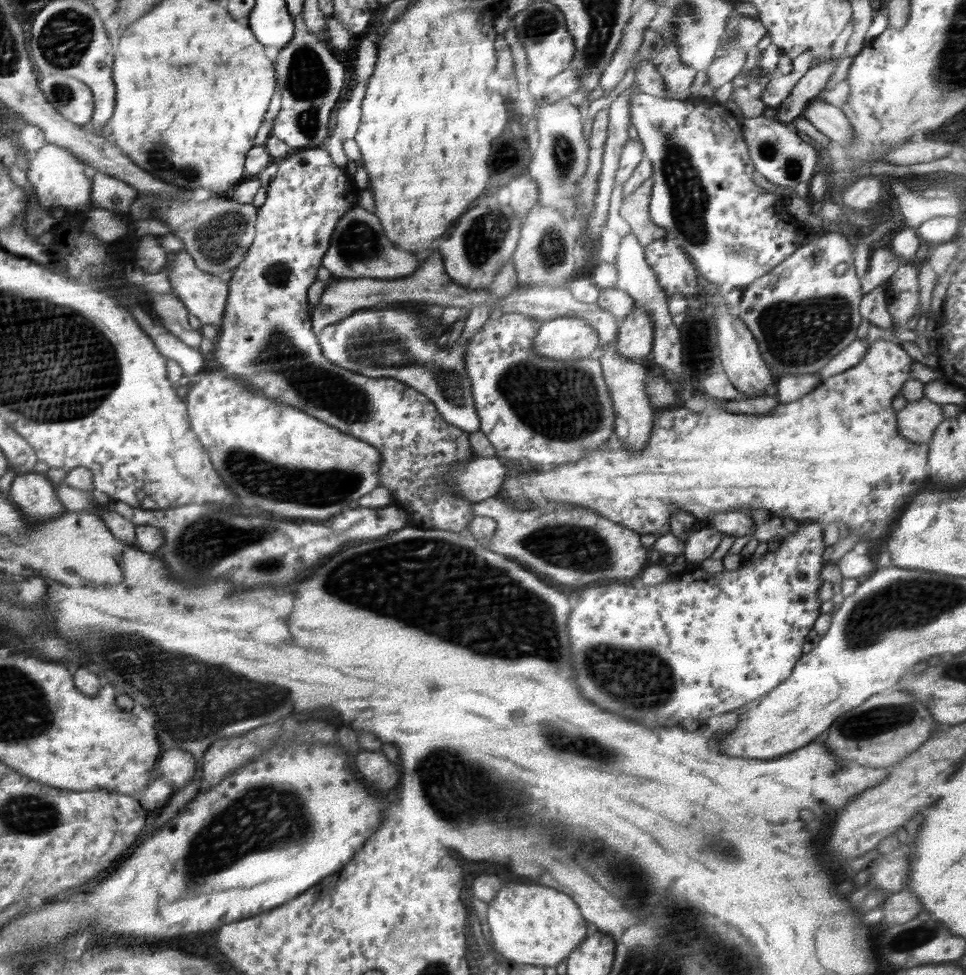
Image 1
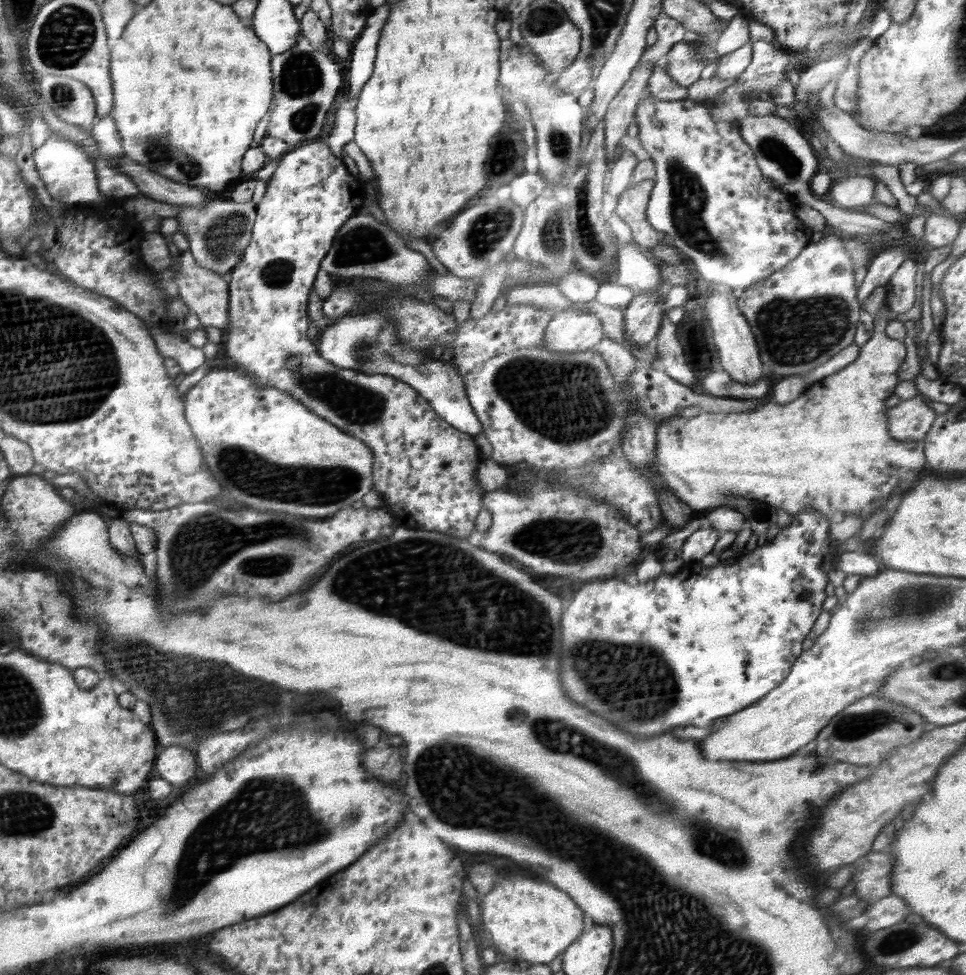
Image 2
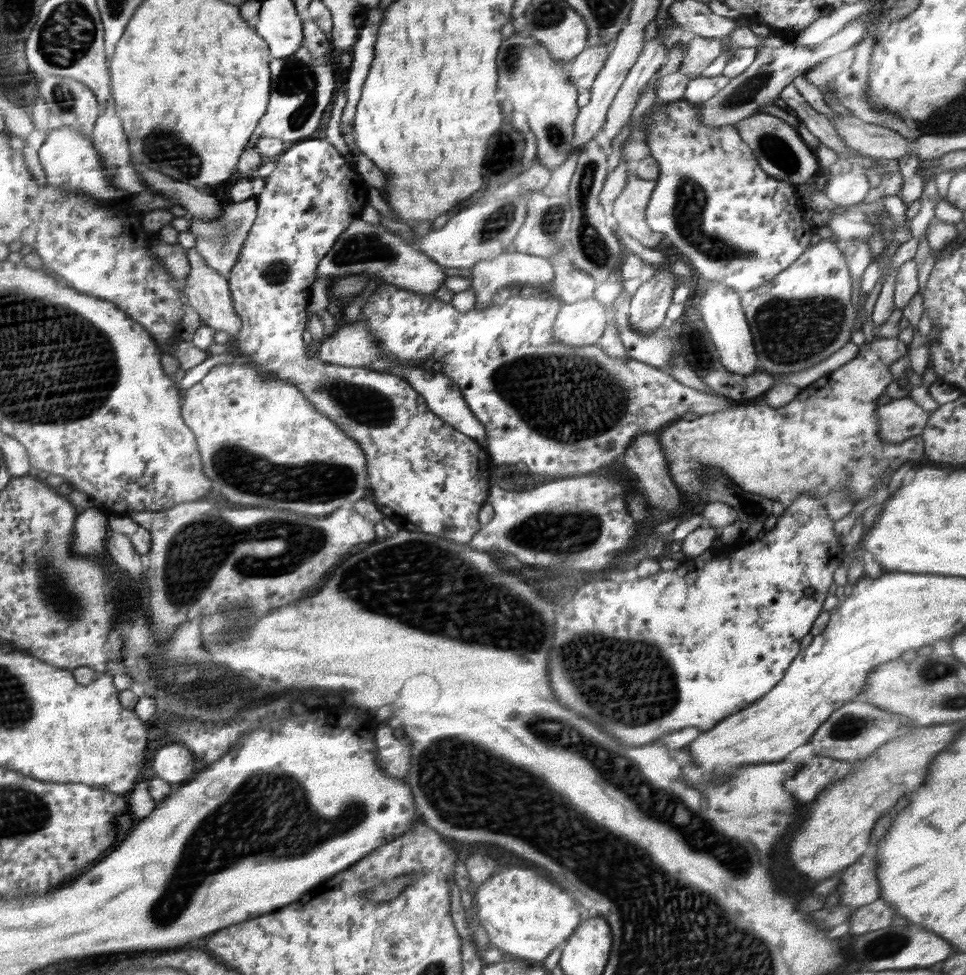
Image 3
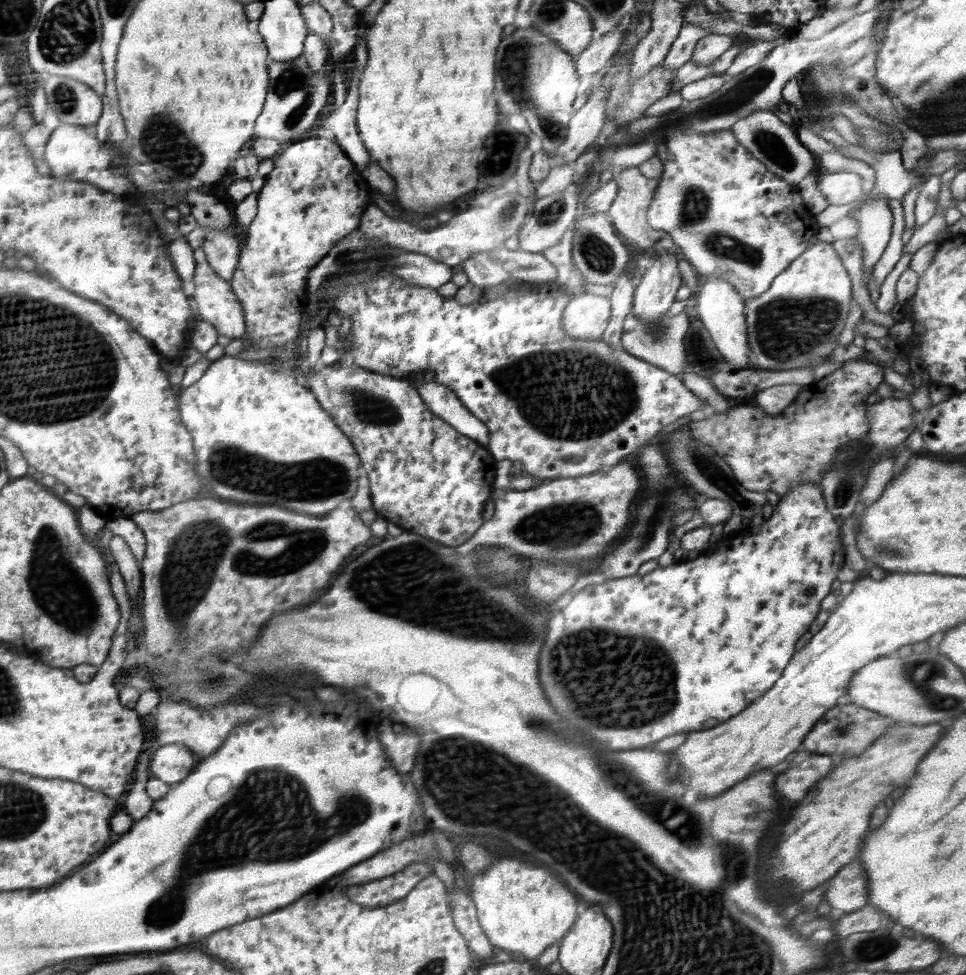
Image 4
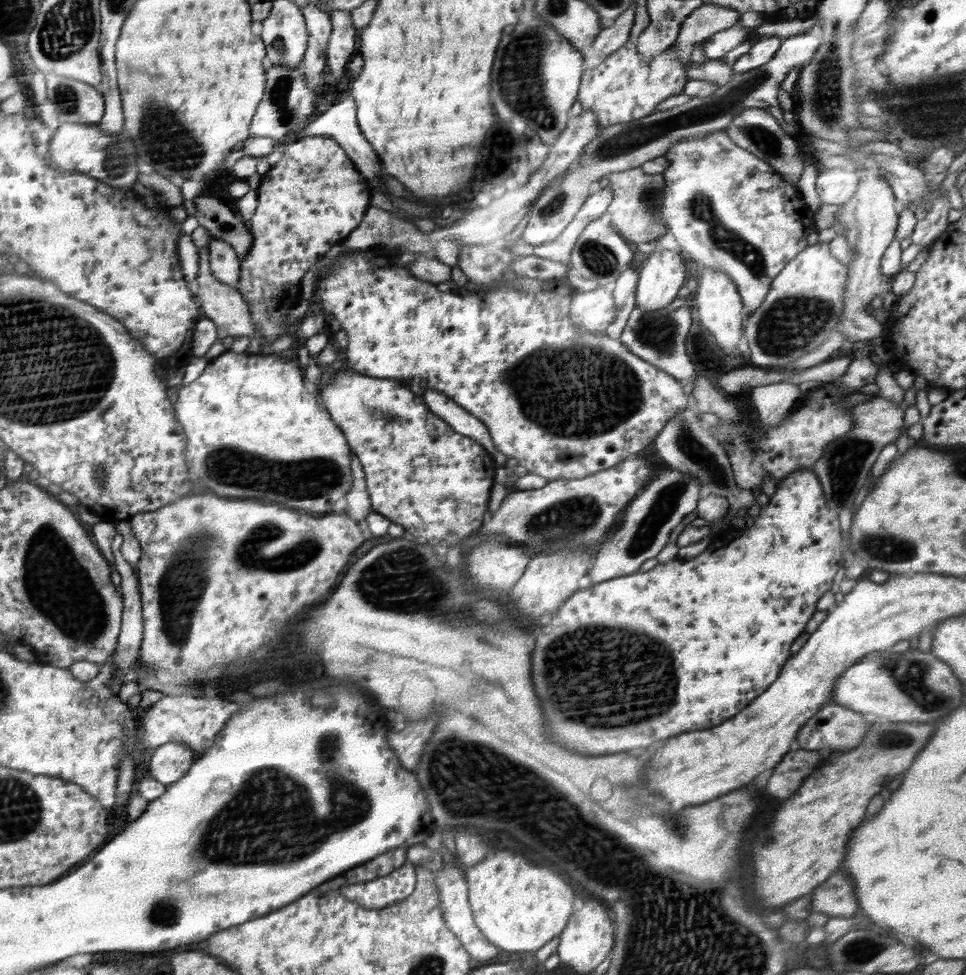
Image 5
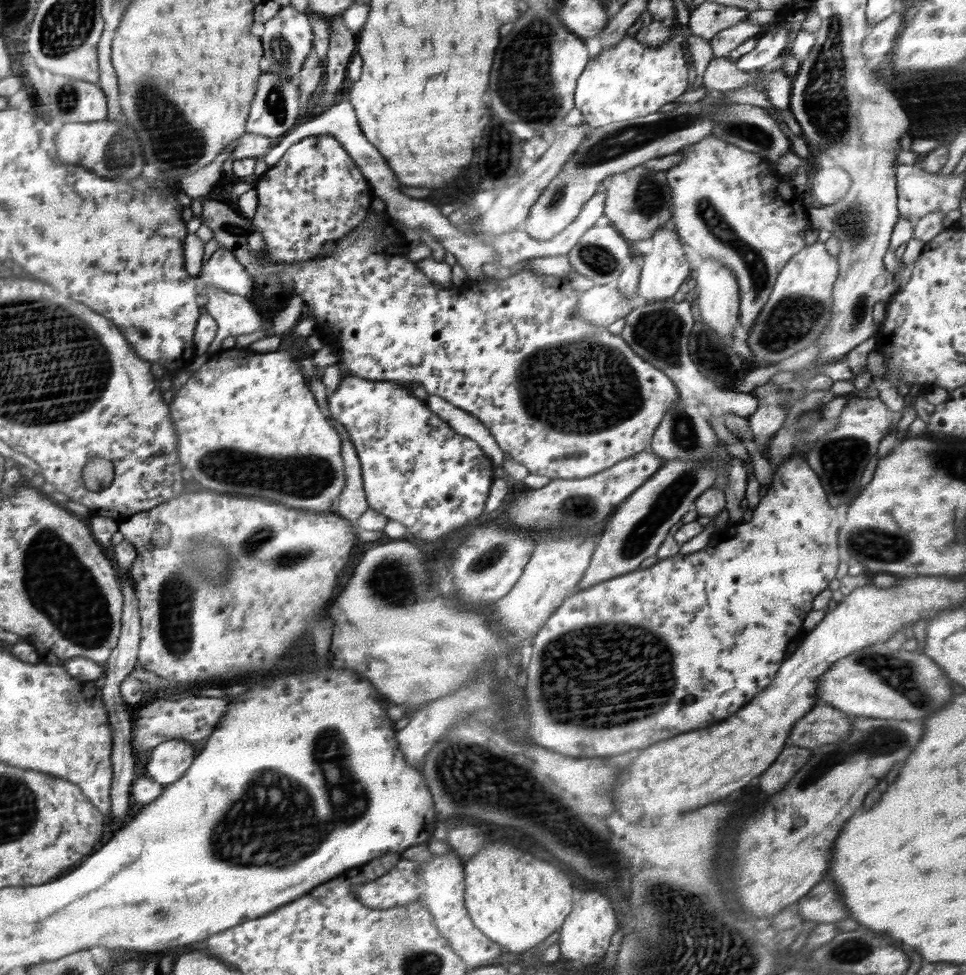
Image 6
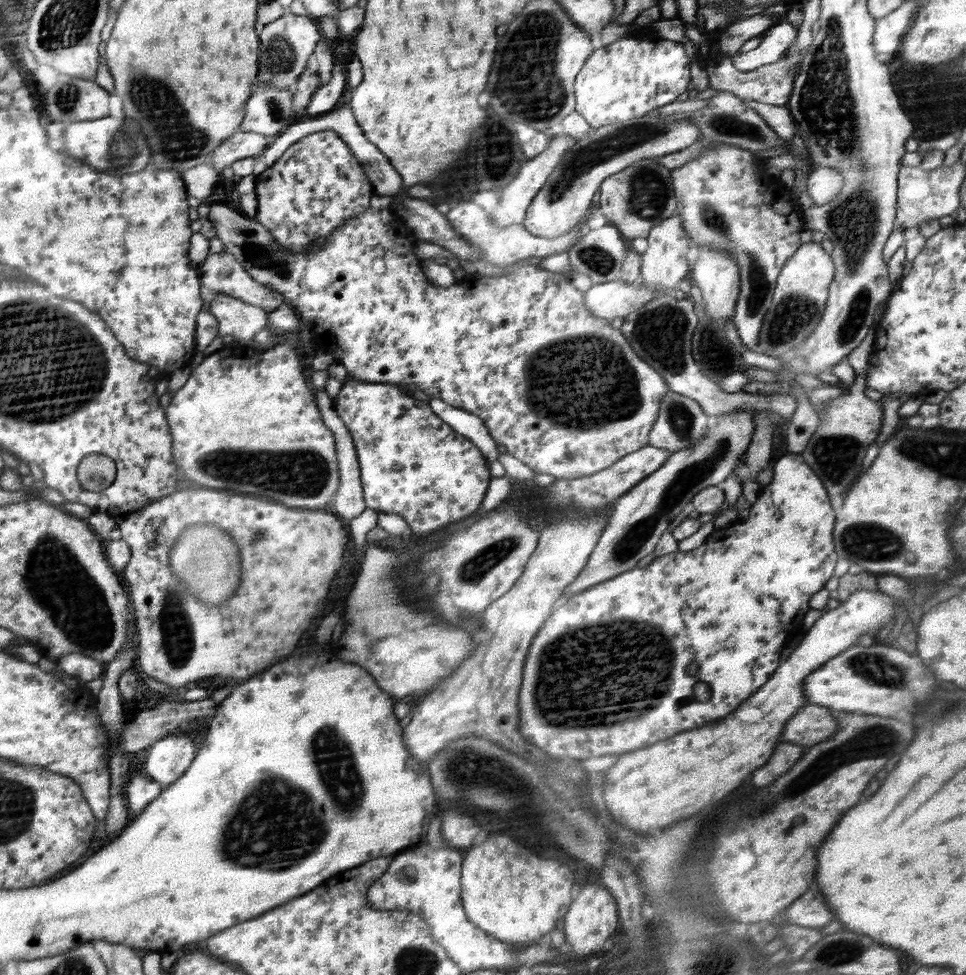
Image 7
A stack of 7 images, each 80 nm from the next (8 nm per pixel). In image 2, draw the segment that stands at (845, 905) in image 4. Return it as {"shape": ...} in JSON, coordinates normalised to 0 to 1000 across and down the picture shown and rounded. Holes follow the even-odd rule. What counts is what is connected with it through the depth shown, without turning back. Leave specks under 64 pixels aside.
{"shape":[[[901,874],[899,886],[896,878],[891,880],[892,882],[886,883],[886,892],[883,895],[886,915],[882,918],[903,926],[921,918],[921,894],[925,888],[925,878]]]}

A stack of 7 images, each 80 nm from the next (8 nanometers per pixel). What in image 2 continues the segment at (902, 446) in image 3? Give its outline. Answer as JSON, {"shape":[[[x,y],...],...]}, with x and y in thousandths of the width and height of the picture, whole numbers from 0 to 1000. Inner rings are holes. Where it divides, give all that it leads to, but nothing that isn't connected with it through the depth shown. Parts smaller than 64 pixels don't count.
{"shape":[[[918,308],[914,310],[914,315],[910,318],[910,322],[905,324],[905,342],[904,345],[890,357],[888,368],[874,376],[874,378],[843,392],[834,402],[822,410],[818,414],[803,414],[799,411],[795,411],[787,418],[780,418],[772,423],[760,423],[756,424],[738,424],[738,423],[726,423],[718,429],[712,429],[706,426],[698,426],[696,429],[689,429],[688,433],[680,436],[680,448],[678,457],[678,470],[677,480],[679,480],[679,486],[683,488],[683,492],[687,494],[687,498],[692,503],[698,505],[700,511],[708,513],[714,521],[718,523],[739,523],[743,519],[749,519],[749,511],[752,511],[752,505],[754,505],[754,511],[756,509],[768,509],[768,511],[776,511],[776,513],[789,513],[805,523],[812,523],[819,529],[824,529],[831,521],[839,519],[839,521],[846,522],[847,525],[853,525],[855,528],[859,528],[864,524],[875,525],[880,527],[883,525],[886,529],[891,529],[895,534],[905,523],[909,523],[911,519],[917,517],[919,509],[923,509],[923,505],[932,498],[932,503],[938,503],[940,501],[940,492],[948,490],[954,480],[959,478],[961,472],[957,472],[957,453],[954,451],[948,452],[933,452],[928,451],[921,447],[920,434],[919,434],[919,419],[915,416],[915,413],[919,407],[925,405],[928,396],[930,395],[930,377],[934,375],[936,371],[936,365],[938,365],[938,359],[936,359],[936,352],[932,349],[927,349],[923,346],[917,345],[918,322],[923,318],[918,313]]]}

